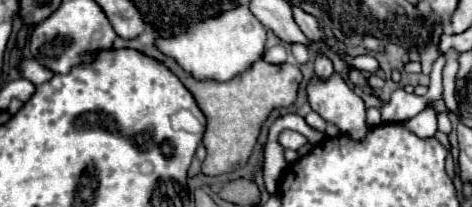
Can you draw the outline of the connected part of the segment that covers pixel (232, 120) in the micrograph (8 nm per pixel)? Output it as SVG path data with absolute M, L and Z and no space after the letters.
M143 31L139 37L129 39L129 41L117 37L112 47L131 47L131 49L139 49L139 51L151 55L153 59L165 63L181 79L181 83L193 93L197 105L201 107L201 111L207 117L207 131L203 135L203 145L207 147L207 157L201 167L201 171L205 175L223 175L223 173L231 173L231 171L239 169L239 167L245 167L253 153L253 147L257 143L261 125L265 123L269 113L273 109L291 107L295 103L299 85L303 79L301 69L291 63L273 65L273 63L259 59L247 71L239 73L235 79L229 79L227 83L219 83L215 79L199 81L191 73L183 71L175 63L175 59L161 53L154 45L155 37L156 34L149 31Z

